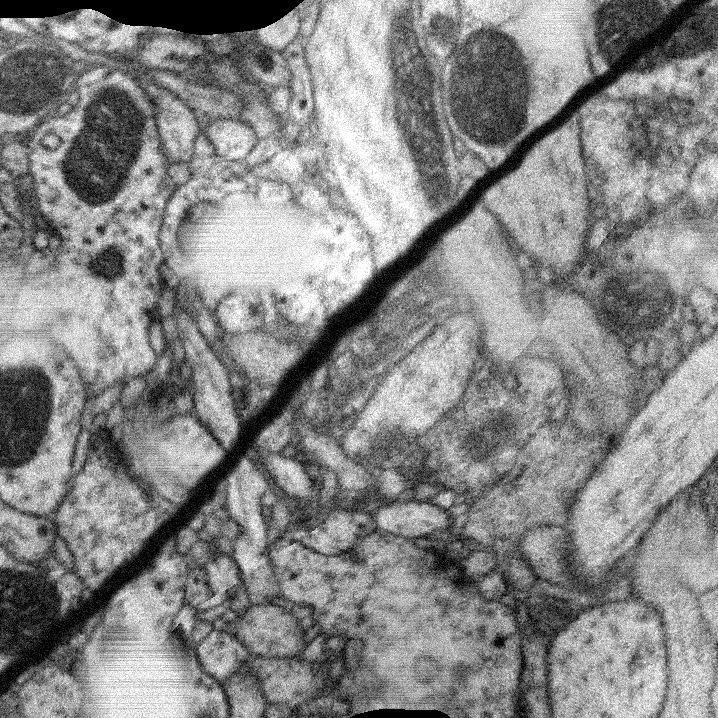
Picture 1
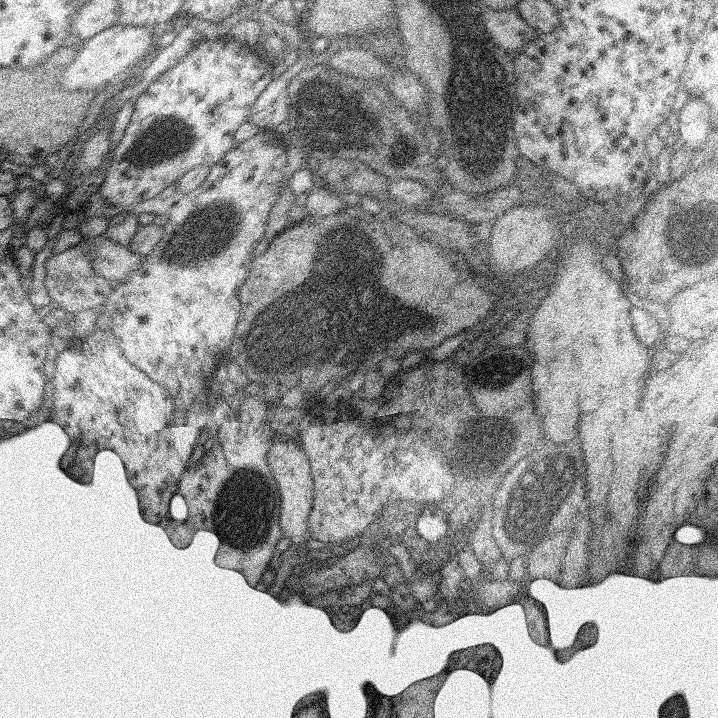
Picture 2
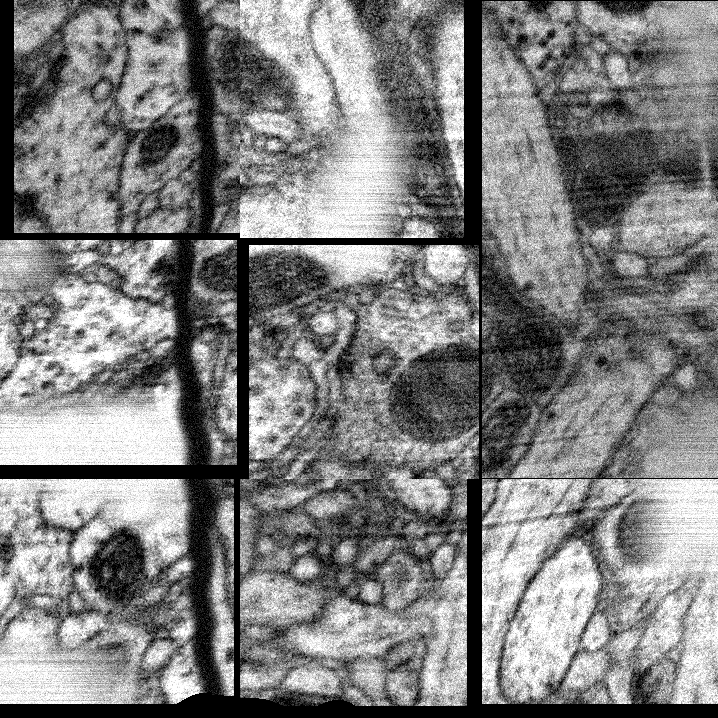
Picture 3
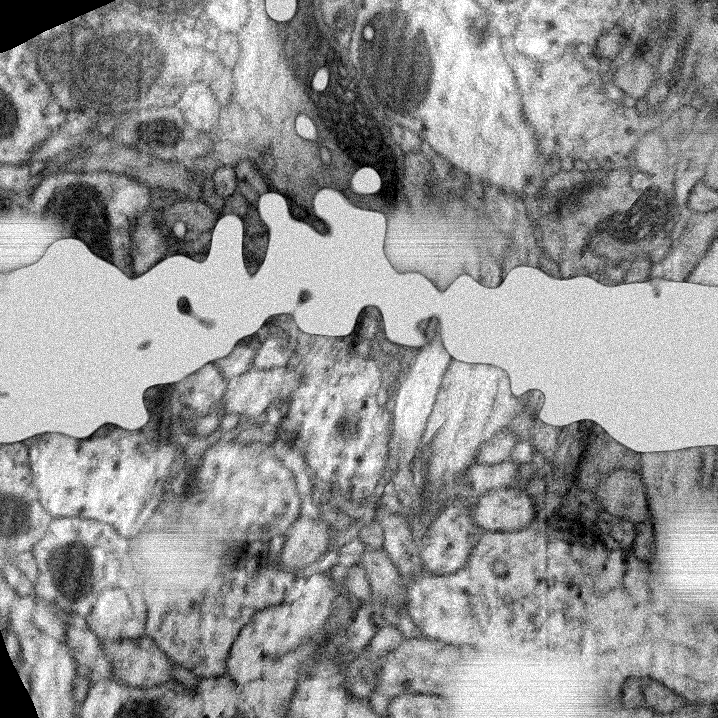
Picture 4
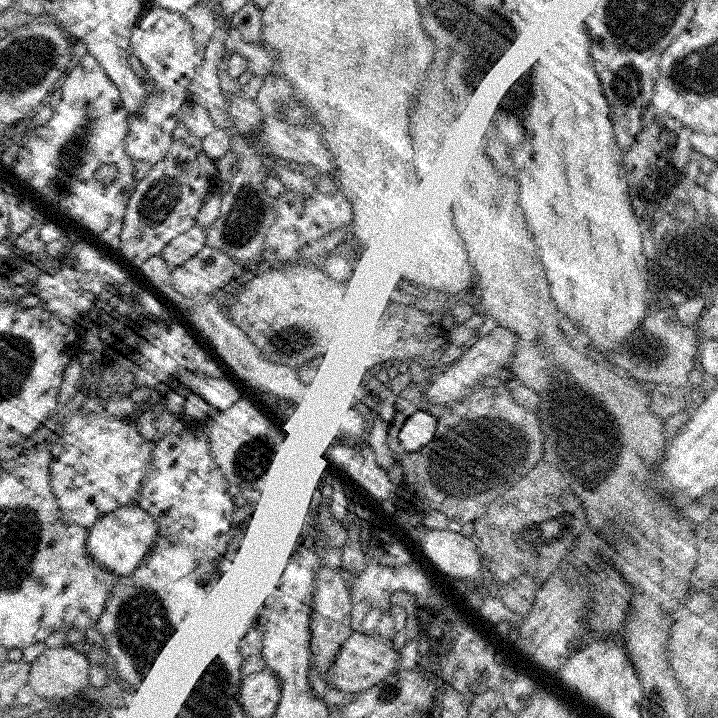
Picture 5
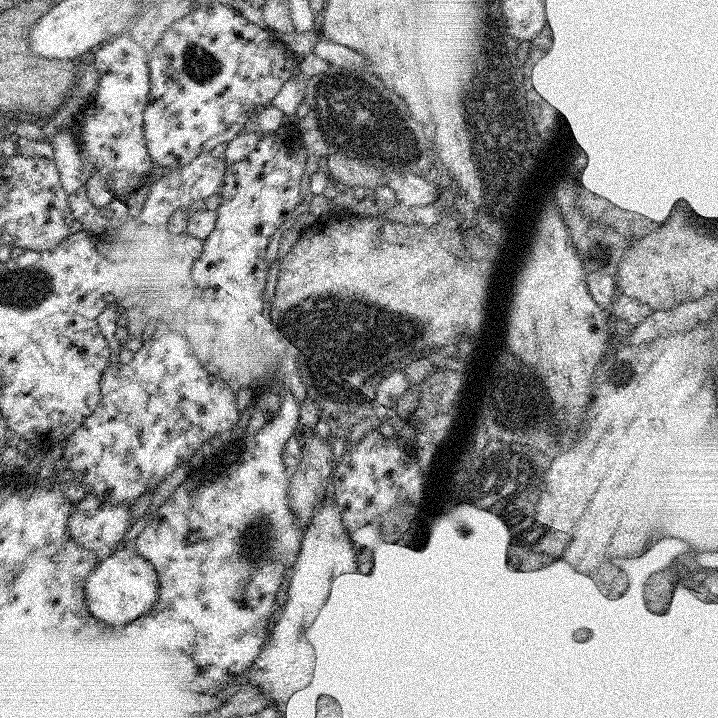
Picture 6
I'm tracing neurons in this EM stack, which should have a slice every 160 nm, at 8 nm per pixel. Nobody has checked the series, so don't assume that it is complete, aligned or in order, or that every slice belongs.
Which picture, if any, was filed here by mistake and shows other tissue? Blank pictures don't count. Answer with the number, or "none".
none

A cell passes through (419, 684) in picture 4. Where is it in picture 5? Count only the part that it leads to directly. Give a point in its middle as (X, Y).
(363, 662)

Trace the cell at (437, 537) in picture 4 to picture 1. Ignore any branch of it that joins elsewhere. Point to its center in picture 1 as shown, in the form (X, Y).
(331, 532)

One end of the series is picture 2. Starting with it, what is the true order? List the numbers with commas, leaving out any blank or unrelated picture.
2, 6, 3, 5, 1, 4

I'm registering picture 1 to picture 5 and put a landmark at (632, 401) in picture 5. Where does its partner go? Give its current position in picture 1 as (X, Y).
(631, 353)

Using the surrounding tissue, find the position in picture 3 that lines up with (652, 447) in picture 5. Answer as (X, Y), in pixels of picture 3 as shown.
(585, 346)

